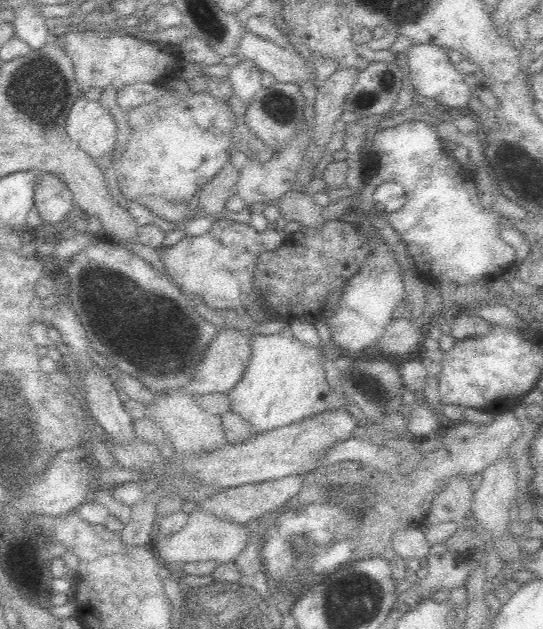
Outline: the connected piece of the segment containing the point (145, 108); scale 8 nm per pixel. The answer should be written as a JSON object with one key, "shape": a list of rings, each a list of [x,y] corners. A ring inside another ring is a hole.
{"shape":[[[198,87],[186,91],[164,90],[153,101],[132,108],[128,112],[128,124],[132,132],[122,158],[118,156],[118,162],[115,161],[111,175],[113,187],[116,189],[116,184],[120,184],[120,190],[126,196],[126,198],[118,198],[123,203],[138,203],[140,196],[150,194],[176,204],[188,204],[210,178],[214,178],[230,163],[234,151],[232,130],[237,122],[229,108],[229,103]]]}

